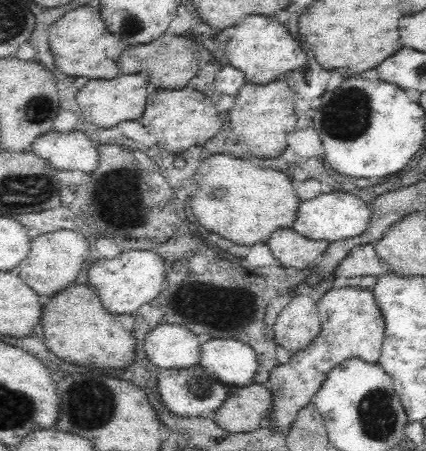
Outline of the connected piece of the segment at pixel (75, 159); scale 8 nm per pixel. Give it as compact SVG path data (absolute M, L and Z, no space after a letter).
M74 130L70 133L49 131L38 137L32 145L32 151L46 159L58 171L78 170L94 173L98 167L96 144L86 134Z

